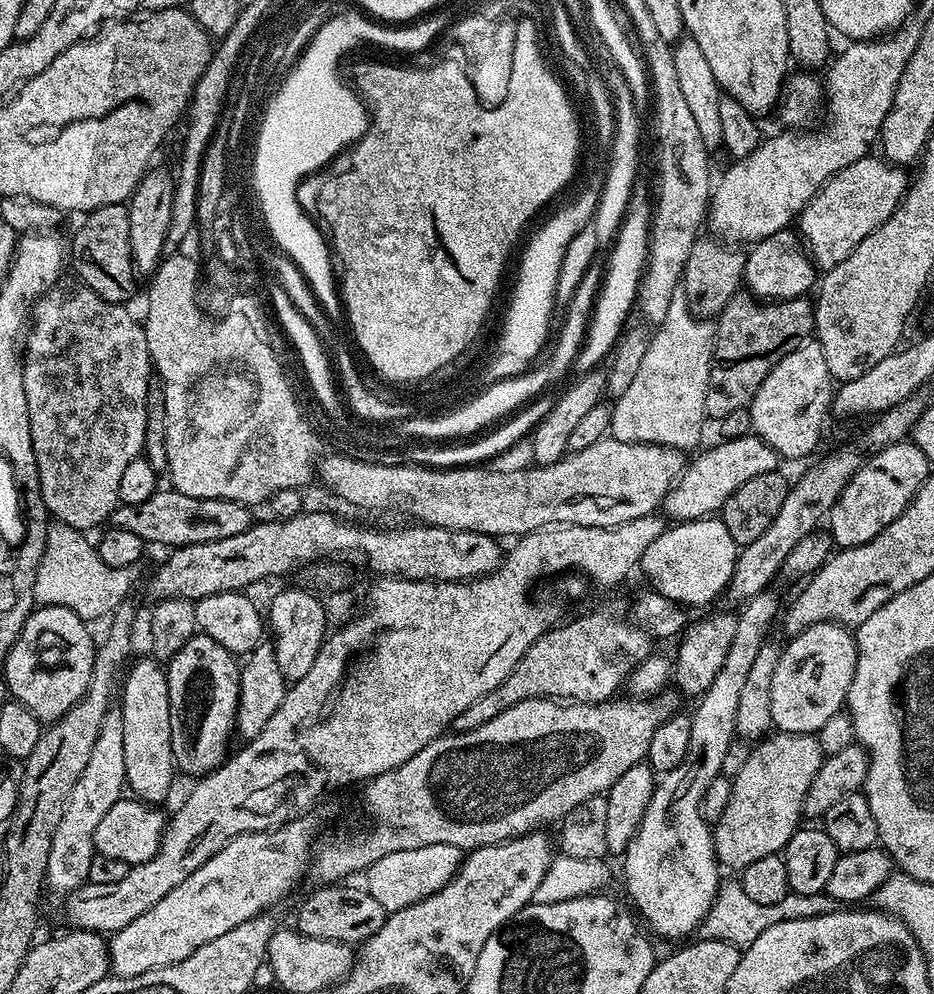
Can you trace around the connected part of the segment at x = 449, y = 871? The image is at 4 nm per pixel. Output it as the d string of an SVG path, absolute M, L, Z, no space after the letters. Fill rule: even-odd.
M449 844L438 846L418 846L418 850L398 850L378 858L367 869L366 887L370 894L385 910L385 913L397 912L446 886L460 868L462 849Z

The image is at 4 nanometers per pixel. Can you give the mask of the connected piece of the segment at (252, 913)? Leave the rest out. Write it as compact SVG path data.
M292 818L281 828L272 828L269 832L251 832L234 837L229 844L222 846L214 858L210 858L186 882L181 882L162 898L146 914L134 918L130 926L111 933L108 946L110 968L118 976L137 976L146 974L146 970L158 970L162 966L170 966L174 962L182 962L198 950L198 946L206 946L206 942L214 942L214 938L226 934L226 930L234 930L242 922L267 913L283 896L292 892L292 887L299 882L310 868L314 835L312 824L308 818Z

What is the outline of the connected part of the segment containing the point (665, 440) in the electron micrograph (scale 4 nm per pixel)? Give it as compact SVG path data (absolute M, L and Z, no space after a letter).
M678 290L674 294L674 302L670 302L670 310L666 310L666 318L662 318L662 322L655 325L650 350L646 350L634 382L630 382L626 394L615 397L612 407L611 439L639 444L661 444L681 450L694 447L704 432L706 390L715 351L715 327L707 319L695 316L683 291Z

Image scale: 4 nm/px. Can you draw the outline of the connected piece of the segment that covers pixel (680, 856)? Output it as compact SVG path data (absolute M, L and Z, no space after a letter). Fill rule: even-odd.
M767 588L767 589L764 589L764 590L763 590L763 591L761 591L761 592L760 592L760 593L758 593L758 595L755 595L755 596L754 596L754 598L752 598L752 599L750 599L750 600L747 600L747 601L745 601L745 604L744 604L744 605L743 605L743 606L742 606L742 607L741 607L741 608L743 608L743 609L742 609L742 610L741 610L741 612L738 612L738 613L737 613L737 616L736 616L736 621L737 621L737 629L735 629L735 630L734 630L734 635L733 635L733 641L732 641L732 643L731 643L731 644L730 644L730 649L729 649L729 653L727 653L727 654L726 654L726 659L725 659L725 661L724 661L724 662L722 662L722 667L721 667L721 669L720 669L720 670L718 670L718 674L716 674L716 675L715 675L715 676L714 676L714 681L713 681L713 682L711 682L711 684L710 684L710 689L709 689L709 690L707 690L707 691L706 691L706 692L704 692L704 693L703 693L703 695L702 695L702 696L701 696L701 697L699 697L699 699L697 699L697 700L696 700L696 701L695 701L695 704L696 704L696 709L694 709L694 710L692 710L692 709L691 709L691 712L690 712L690 715L691 715L691 717L692 717L692 721L691 721L691 722L690 722L690 750L689 750L689 751L688 751L688 753L687 753L687 754L686 754L686 758L685 758L685 759L684 759L684 761L683 761L683 762L682 762L682 763L680 763L680 764L679 764L679 765L678 765L678 767L676 767L676 768L675 768L675 769L674 769L674 770L670 770L670 771L669 771L669 772L666 772L666 773L663 773L663 775L661 775L661 776L660 776L660 777L659 777L659 779L657 779L657 781L656 781L656 789L655 789L655 790L654 790L654 794L653 794L653 795L652 795L652 797L651 797L651 798L650 798L650 806L646 806L646 814L642 814L642 822L641 822L641 823L640 823L640 825L639 825L639 826L638 826L638 830L637 830L637 831L636 831L636 833L635 833L635 834L634 834L634 838L633 838L633 839L632 839L632 841L631 841L631 842L630 842L630 846L629 846L629 847L628 847L628 849L627 849L627 850L626 850L626 851L625 851L625 852L623 852L623 854L622 854L622 860L624 860L624 884L625 884L625 886L626 886L626 887L628 887L628 894L629 894L629 896L630 896L630 897L631 897L631 898L632 898L632 900L633 900L633 902L634 902L634 903L636 903L636 908L637 908L637 909L636 909L636 908L635 908L635 911L636 911L636 912L637 912L637 913L639 913L639 915L640 915L640 916L641 916L641 917L642 917L642 920L643 920L643 916L642 916L642 915L644 915L644 920L645 920L645 921L644 921L644 920L643 920L643 923L644 923L644 924L645 924L645 925L647 925L647 924L646 924L646 923L648 923L648 924L649 924L649 926L650 926L650 927L652 927L652 928L653 928L653 930L654 930L654 931L656 931L656 932L657 932L657 934L658 934L658 935L660 935L660 936L665 936L665 938L666 938L666 939L668 939L668 940L680 940L680 939L681 939L681 940L680 940L680 941L683 941L683 940L684 940L684 939L685 939L685 938L688 938L688 937L684 937L684 938L683 938L683 936L688 936L688 935L690 935L690 934L691 934L691 932L693 932L693 933L695 933L695 932L696 932L696 931L697 931L697 929L699 929L699 927L700 927L700 925L701 925L701 924L703 924L703 923L704 923L704 919L706 919L706 918L707 918L707 916L708 916L708 912L709 912L709 910L711 910L711 908L712 908L712 904L713 904L713 902L714 902L714 901L716 901L716 893L717 893L717 892L719 892L719 891L720 891L720 886L721 886L721 883L722 883L722 877L720 877L720 872L721 872L721 873L722 873L722 865L721 865L721 863L720 863L720 861L719 861L719 860L717 860L717 859L716 859L716 851L715 851L715 850L714 850L714 842L713 842L713 841L712 841L712 828L711 828L711 827L710 827L710 825L709 825L709 823L708 823L708 821L707 821L707 820L705 820L705 819L704 819L704 795L705 795L705 794L706 794L706 790L707 790L707 789L708 789L708 787L709 787L709 786L710 786L710 782L714 782L714 778L715 778L715 777L716 777L716 776L718 776L718 775L721 775L721 773L722 773L722 761L724 761L724 759L725 759L725 758L726 758L726 750L730 750L730 746L731 746L731 745L732 745L732 741L733 741L733 739L734 739L734 737L735 737L735 736L736 736L736 720L737 720L737 714L738 714L738 705L739 705L739 697L740 697L740 695L742 695L742 689L743 689L743 684L745 684L745 683L746 683L746 679L747 679L747 675L748 675L748 673L749 673L749 671L750 671L750 669L751 669L751 664L753 664L753 662L754 662L754 661L755 661L755 659L756 659L756 658L758 658L758 653L759 653L759 651L760 651L760 649L761 649L761 648L762 648L762 646L763 646L763 645L764 645L764 643L767 643L767 640L768 640L768 639L769 639L769 636L768 636L768 632L769 632L769 630L770 630L770 628L771 628L771 626L772 626L772 624L773 624L773 622L774 622L774 618L775 618L775 616L776 616L776 614L777 614L777 616L778 616L778 615L779 615L779 612L780 612L780 609L779 609L779 610L778 610L778 598L777 598L777 596L776 596L776 595L775 595L775 594L774 594L774 593L772 593L772 590L771 590L771 589L768 589L768 588Z

